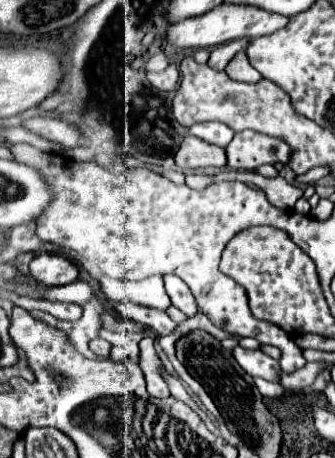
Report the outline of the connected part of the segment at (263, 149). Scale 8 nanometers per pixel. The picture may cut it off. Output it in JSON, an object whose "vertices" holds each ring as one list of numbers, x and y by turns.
{"vertices":[[251,131,235,133,233,141,227,145,227,165,241,171,255,171,265,163,273,165,277,161,287,165,290,156,291,148,284,141]]}

